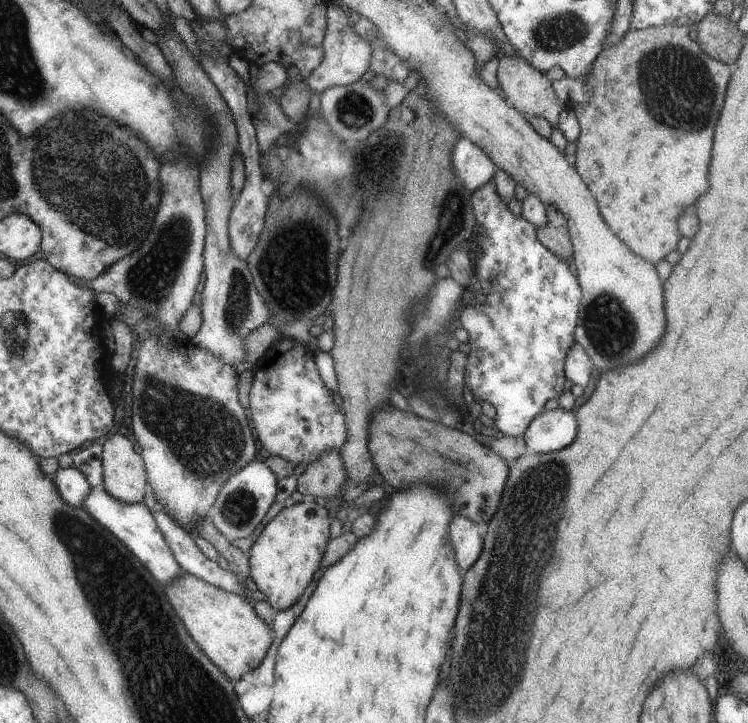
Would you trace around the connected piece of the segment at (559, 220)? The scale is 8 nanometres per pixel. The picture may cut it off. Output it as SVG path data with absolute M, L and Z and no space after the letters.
M554 204L547 206L547 216L548 222L536 229L538 240L558 258L567 261L573 257L574 248L566 217Z

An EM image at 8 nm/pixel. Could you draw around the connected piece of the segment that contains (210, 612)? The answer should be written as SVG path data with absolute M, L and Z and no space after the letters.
M187 573L163 587L190 636L231 681L240 680L262 664L273 642L273 627L254 612L245 597Z

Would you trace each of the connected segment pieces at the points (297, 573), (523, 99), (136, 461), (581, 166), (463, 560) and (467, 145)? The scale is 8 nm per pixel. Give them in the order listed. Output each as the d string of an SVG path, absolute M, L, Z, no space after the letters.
M308 499L280 508L275 518L259 529L259 537L249 550L250 573L276 612L297 603L314 578L331 539L331 521L324 506Z
M512 53L511 55L499 55L497 76L502 95L510 106L516 108L527 118L540 116L540 118L546 118L554 128L558 126L558 115L565 107L558 96L554 94L552 82L548 80L545 73L532 68L524 58Z
M120 431L103 445L101 462L104 474L101 488L124 504L143 502L148 484L144 461Z
M672 25L628 30L618 44L614 44L610 48L604 48L592 63L589 80L586 79L584 82L586 88L589 88L590 92L592 92L592 98L590 98L588 103L584 102L584 104L572 106L572 110L575 110L581 128L581 132L576 139L577 150L574 165L578 174L586 182L590 192L594 194L600 214L604 218L604 222L608 224L608 228L634 254L642 256L644 260L648 260L648 262L652 262L654 265L660 262L660 260L664 260L676 248L676 244L680 240L680 232L678 232L678 224L676 224L678 216L684 212L684 208L694 204L710 188L710 184L708 184L708 168L710 168L710 156L712 156L712 136L714 136L714 128L716 128L716 122L720 118L720 110L722 110L722 104L724 104L726 86L730 82L730 76L732 76L732 70L728 68L728 64L710 58L700 48L698 42L693 41L688 34L690 34L689 27Z
M454 518L448 526L448 536L454 548L454 558L462 570L468 570L482 554L485 533L468 518Z
M468 138L460 139L454 146L452 166L454 166L454 178L460 184L464 184L464 188L468 188L470 192L490 182L497 169L490 156Z

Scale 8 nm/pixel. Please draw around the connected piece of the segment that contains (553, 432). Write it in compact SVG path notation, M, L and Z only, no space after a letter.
M558 406L556 410L544 410L532 420L523 434L522 439L525 442L527 452L548 454L566 448L576 438L576 428L578 428L576 422L578 422L577 416L572 411L562 408L562 406Z

